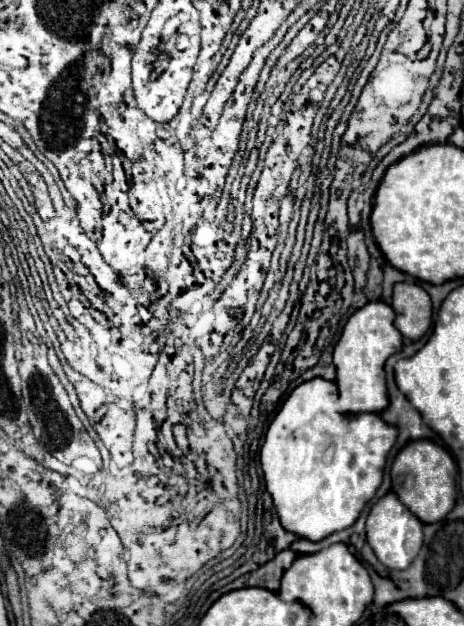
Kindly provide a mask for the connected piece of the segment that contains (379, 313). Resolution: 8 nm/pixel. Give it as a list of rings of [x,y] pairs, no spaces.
[[[370,301],[350,315],[340,341],[334,347],[336,385],[340,389],[338,411],[340,413],[380,413],[388,407],[384,363],[390,355],[402,351],[402,335],[394,327],[396,313],[384,301]]]

